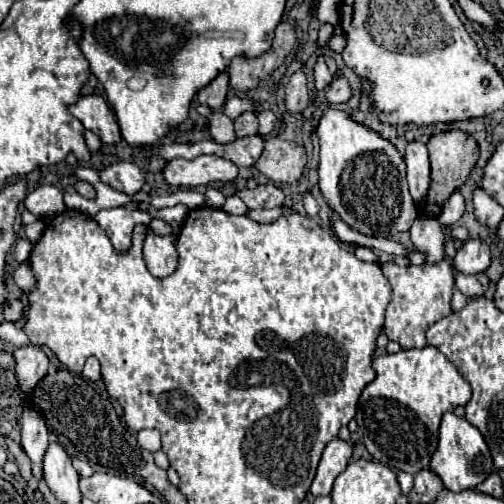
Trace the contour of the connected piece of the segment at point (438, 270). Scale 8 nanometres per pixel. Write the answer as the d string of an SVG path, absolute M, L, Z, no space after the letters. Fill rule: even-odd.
M447 260L421 266L387 262L381 264L381 270L393 288L393 298L385 314L385 328L383 328L385 334L389 336L389 340L399 342L401 348L423 348L427 344L425 342L427 328L451 314L451 296L455 290L451 264Z

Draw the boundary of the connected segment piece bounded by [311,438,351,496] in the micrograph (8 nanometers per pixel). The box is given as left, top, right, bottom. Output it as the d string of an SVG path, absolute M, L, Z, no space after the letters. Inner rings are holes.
M339 438L331 440L321 456L315 480L311 484L311 494L313 496L327 496L331 494L335 478L347 468L347 462L351 458L351 444L343 442Z

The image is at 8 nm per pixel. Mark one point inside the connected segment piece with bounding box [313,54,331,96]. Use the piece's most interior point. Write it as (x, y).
(322, 76)

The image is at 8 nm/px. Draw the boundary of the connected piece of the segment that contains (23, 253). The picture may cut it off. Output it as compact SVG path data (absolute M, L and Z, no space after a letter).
M27 238L17 240L15 250L13 250L13 252L15 252L15 260L17 260L17 262L27 262L27 260L29 260L31 250L33 250L33 244L31 244Z

